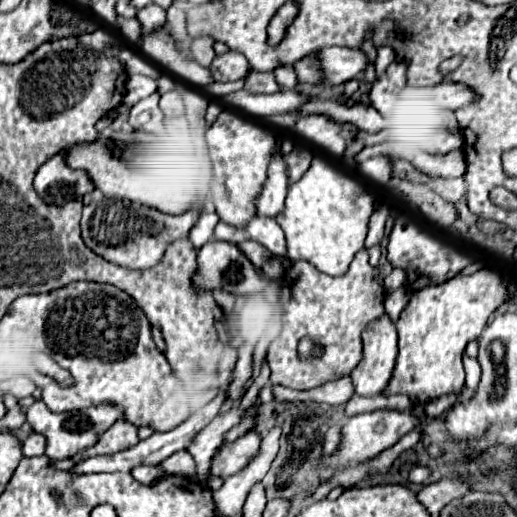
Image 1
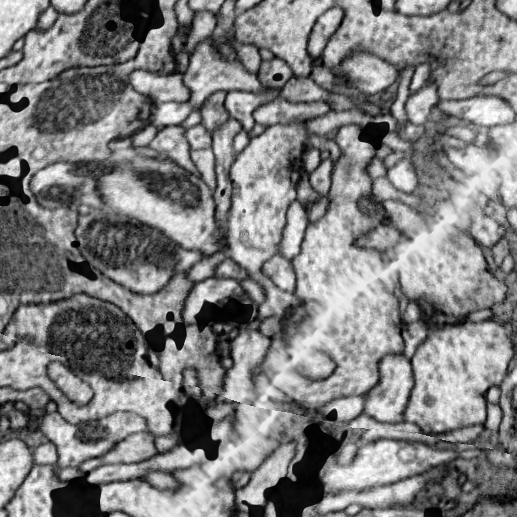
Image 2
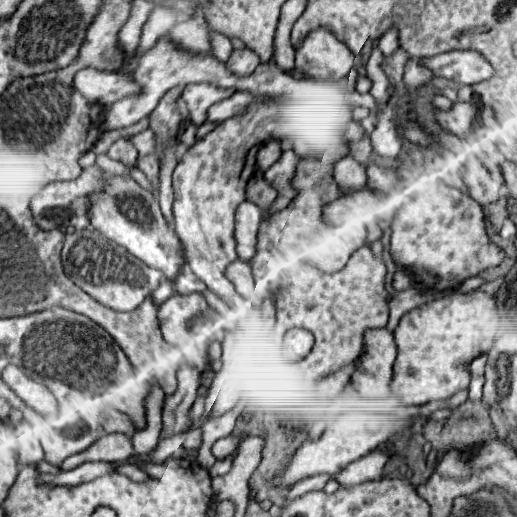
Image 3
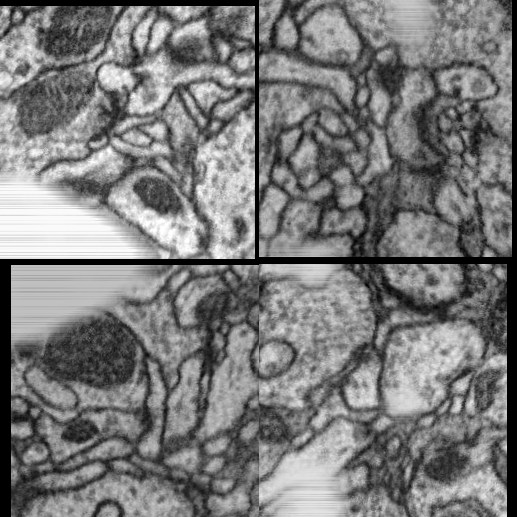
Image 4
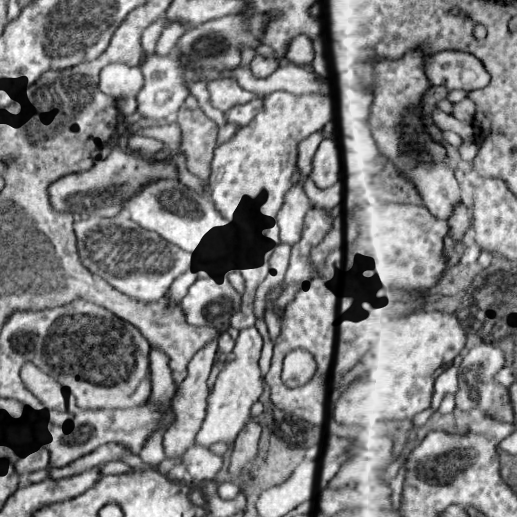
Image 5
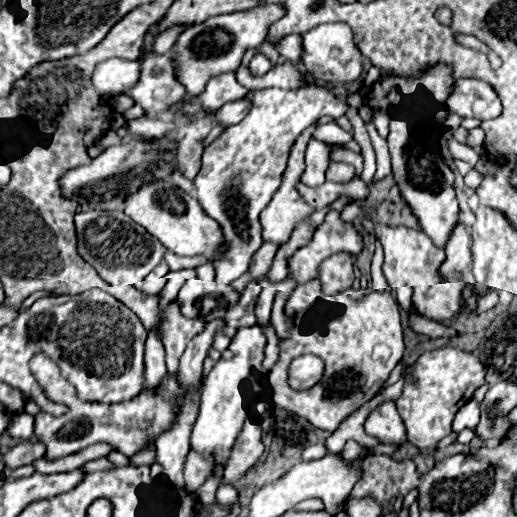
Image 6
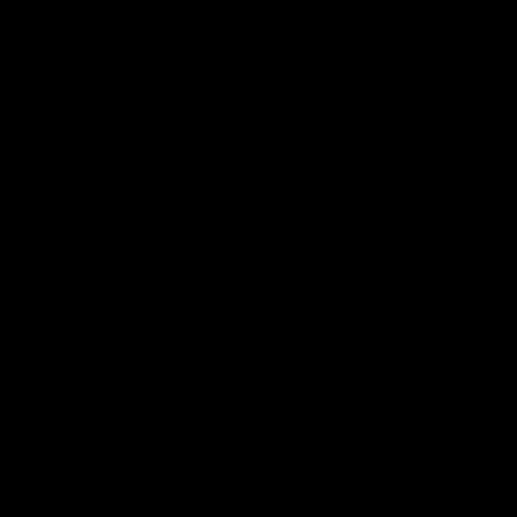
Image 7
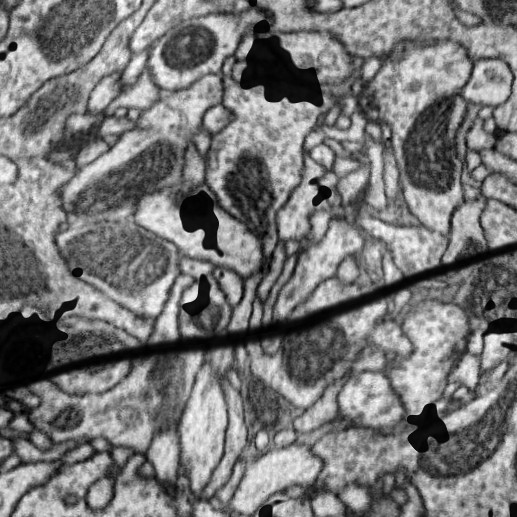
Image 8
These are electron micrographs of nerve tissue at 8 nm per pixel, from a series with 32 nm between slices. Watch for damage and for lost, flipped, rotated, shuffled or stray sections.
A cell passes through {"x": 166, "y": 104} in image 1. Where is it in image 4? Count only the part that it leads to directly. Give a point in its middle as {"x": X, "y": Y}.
{"x": 158, "y": 131}

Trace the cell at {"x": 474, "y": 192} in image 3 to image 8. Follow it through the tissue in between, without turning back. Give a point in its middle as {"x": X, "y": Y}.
{"x": 418, "y": 91}

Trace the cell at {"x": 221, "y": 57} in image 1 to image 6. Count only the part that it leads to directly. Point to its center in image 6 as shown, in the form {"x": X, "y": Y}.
{"x": 260, "y": 65}

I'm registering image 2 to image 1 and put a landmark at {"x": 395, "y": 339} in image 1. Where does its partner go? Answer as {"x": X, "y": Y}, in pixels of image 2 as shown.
{"x": 411, "y": 371}

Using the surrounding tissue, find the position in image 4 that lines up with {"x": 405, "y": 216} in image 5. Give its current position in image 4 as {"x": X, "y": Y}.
{"x": 414, "y": 222}

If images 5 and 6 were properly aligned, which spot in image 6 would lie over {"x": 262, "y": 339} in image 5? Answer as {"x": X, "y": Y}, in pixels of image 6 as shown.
{"x": 267, "y": 341}

